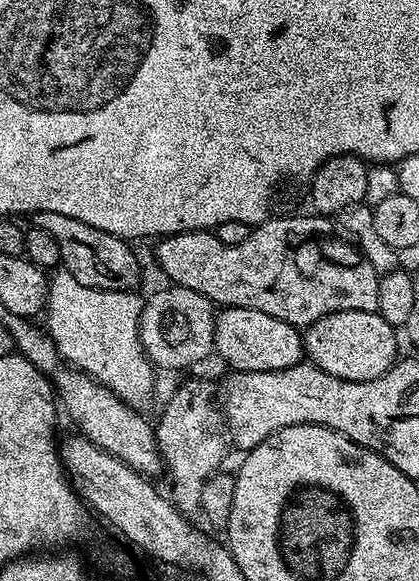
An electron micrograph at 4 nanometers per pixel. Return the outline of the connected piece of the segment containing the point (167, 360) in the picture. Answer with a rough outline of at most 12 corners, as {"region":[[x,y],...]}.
{"region":[[166,284],[141,307],[158,370],[214,352],[217,313],[199,291]]}

